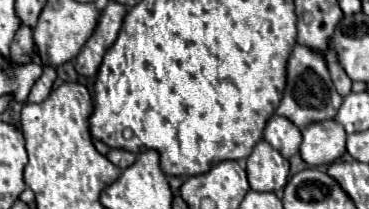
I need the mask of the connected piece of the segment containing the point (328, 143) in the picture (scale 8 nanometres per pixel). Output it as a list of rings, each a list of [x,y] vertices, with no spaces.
[[[319,121],[303,129],[301,157],[307,165],[331,165],[345,153],[345,129],[337,121]]]

